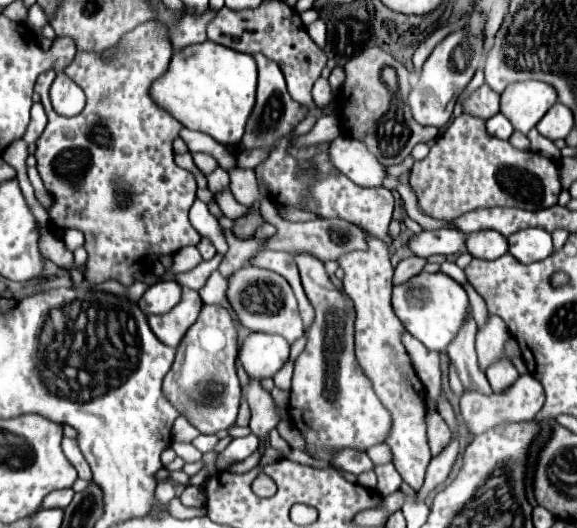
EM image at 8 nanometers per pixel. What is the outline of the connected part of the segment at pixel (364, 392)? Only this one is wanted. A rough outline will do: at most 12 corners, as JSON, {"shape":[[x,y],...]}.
{"shape":[[294,255],[316,315],[294,363],[306,453],[368,451],[390,411],[354,355],[352,299]]}

